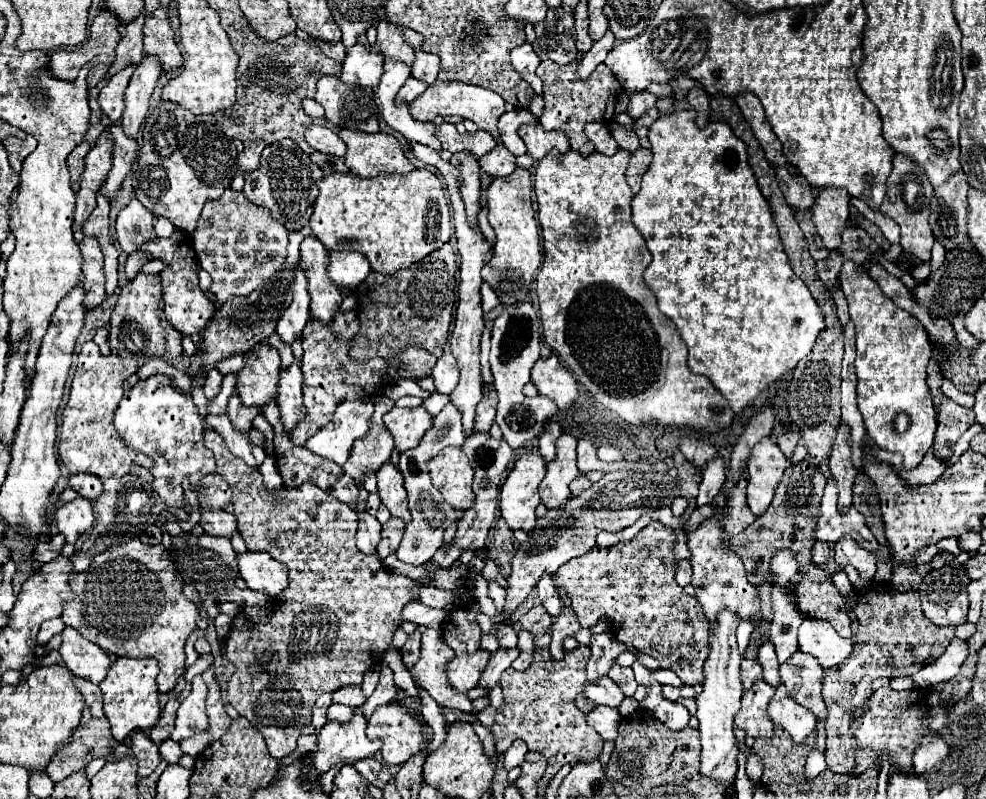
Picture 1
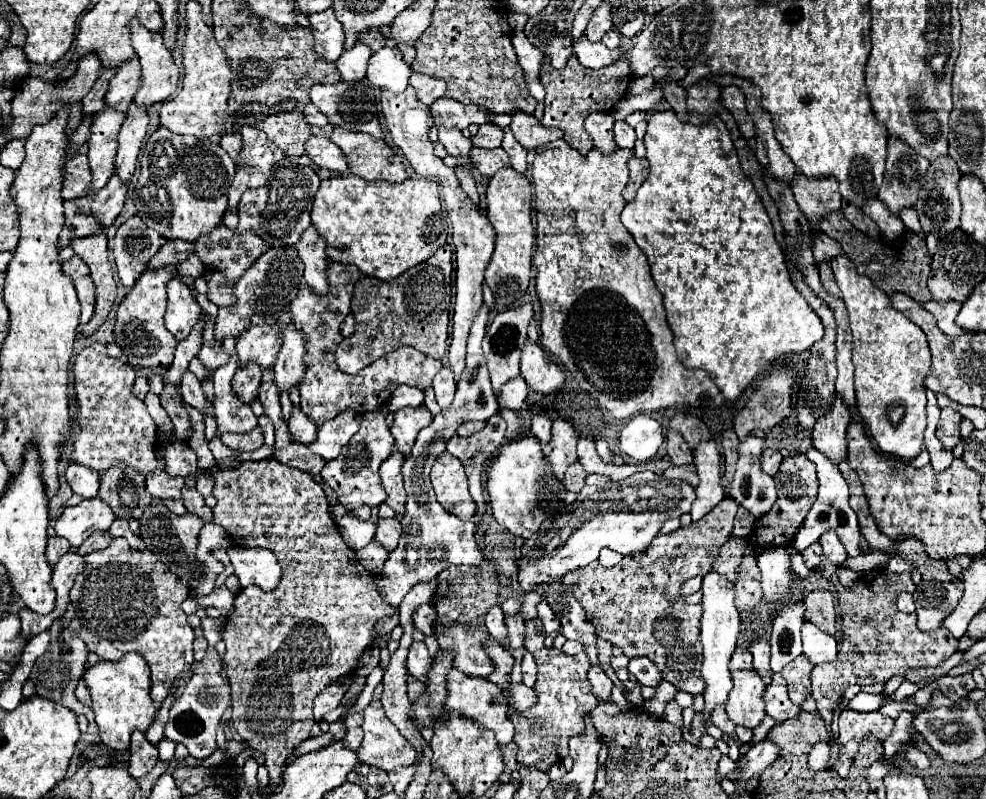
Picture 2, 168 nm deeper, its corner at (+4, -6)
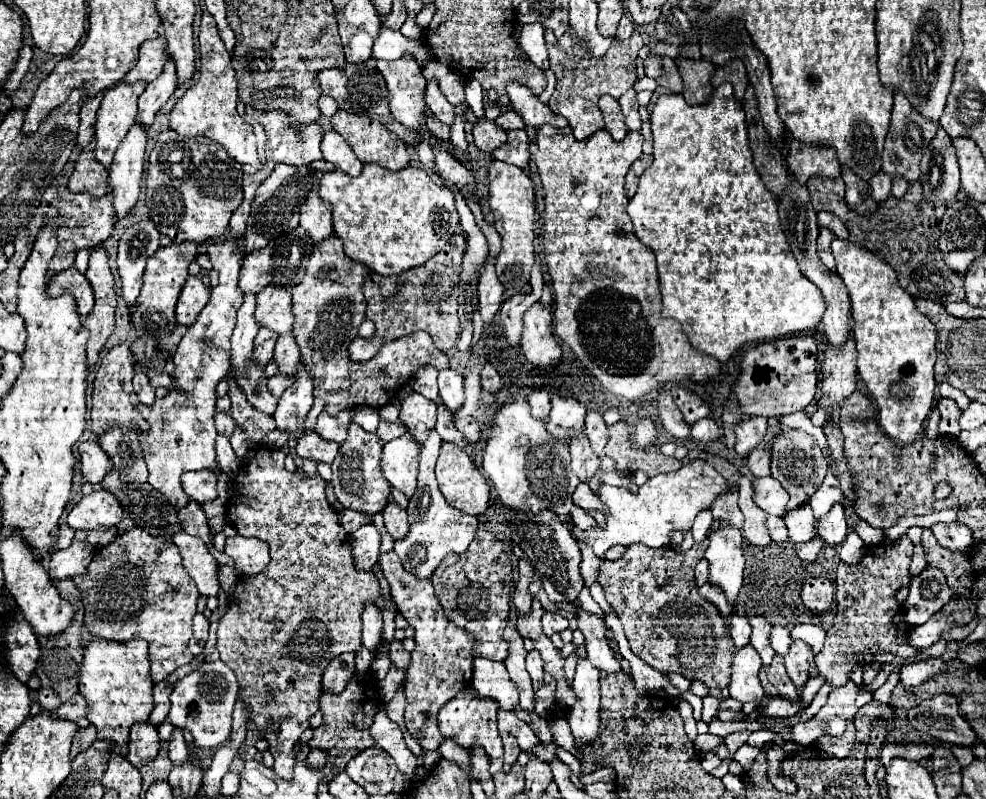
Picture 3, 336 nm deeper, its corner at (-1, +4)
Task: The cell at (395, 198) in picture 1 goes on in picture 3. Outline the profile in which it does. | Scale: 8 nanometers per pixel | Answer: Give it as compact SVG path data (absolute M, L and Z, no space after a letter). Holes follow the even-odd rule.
M363 165L359 177L351 177L339 169L327 171L319 181L319 197L331 205L333 229L343 241L345 255L353 261L361 261L371 271L381 275L393 275L423 265L449 241L451 235L455 235L459 225L453 191L449 187L437 185L423 169L415 167L387 171L379 165Z

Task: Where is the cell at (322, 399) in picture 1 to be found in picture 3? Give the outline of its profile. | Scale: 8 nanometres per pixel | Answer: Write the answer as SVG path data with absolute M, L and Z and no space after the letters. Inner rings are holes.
M329 237L321 241L321 245L313 247L305 277L293 287L293 335L301 347L305 365L311 361L309 373L313 373L315 379L315 397L325 401L323 411L327 415L337 415L343 409L355 407L379 409L397 395L403 383L407 383L417 369L433 365L441 371L449 367L449 357L433 345L425 331L415 331L381 347L381 351L369 361L349 361L349 341L353 341L359 323L365 319L361 287L367 273L369 269L365 265L345 257L341 239Z

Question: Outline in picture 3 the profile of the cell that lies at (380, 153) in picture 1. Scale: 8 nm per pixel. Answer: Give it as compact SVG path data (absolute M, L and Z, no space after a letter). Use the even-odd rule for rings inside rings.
M337 111L331 117L331 125L337 133L341 133L345 137L345 141L351 145L351 149L355 151L355 155L363 161L363 163L377 163L389 171L399 171L403 167L409 165L409 153L407 153L407 145L389 129L385 129L379 121L373 121L369 117L361 117L361 115L353 115L347 111Z

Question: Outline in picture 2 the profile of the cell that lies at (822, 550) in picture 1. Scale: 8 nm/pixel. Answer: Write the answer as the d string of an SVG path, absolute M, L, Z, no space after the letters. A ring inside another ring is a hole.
M814 543L814 545L810 545L808 549L804 549L801 552L801 555L804 560L804 565L806 567L818 567L820 565L820 561L822 561L822 547L818 545L818 543Z

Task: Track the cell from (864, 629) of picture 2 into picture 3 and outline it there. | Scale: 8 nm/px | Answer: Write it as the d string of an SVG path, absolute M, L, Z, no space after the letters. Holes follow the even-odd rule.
M907 535L897 541L885 541L875 547L867 547L863 559L857 565L839 563L835 569L835 621L827 631L825 645L815 657L819 675L839 689L849 681L851 669L857 665L857 655L883 655L893 653L897 657L917 655L919 649L909 645L911 627L905 623L903 605L895 599L901 587L911 583L909 565L913 555L913 543Z

